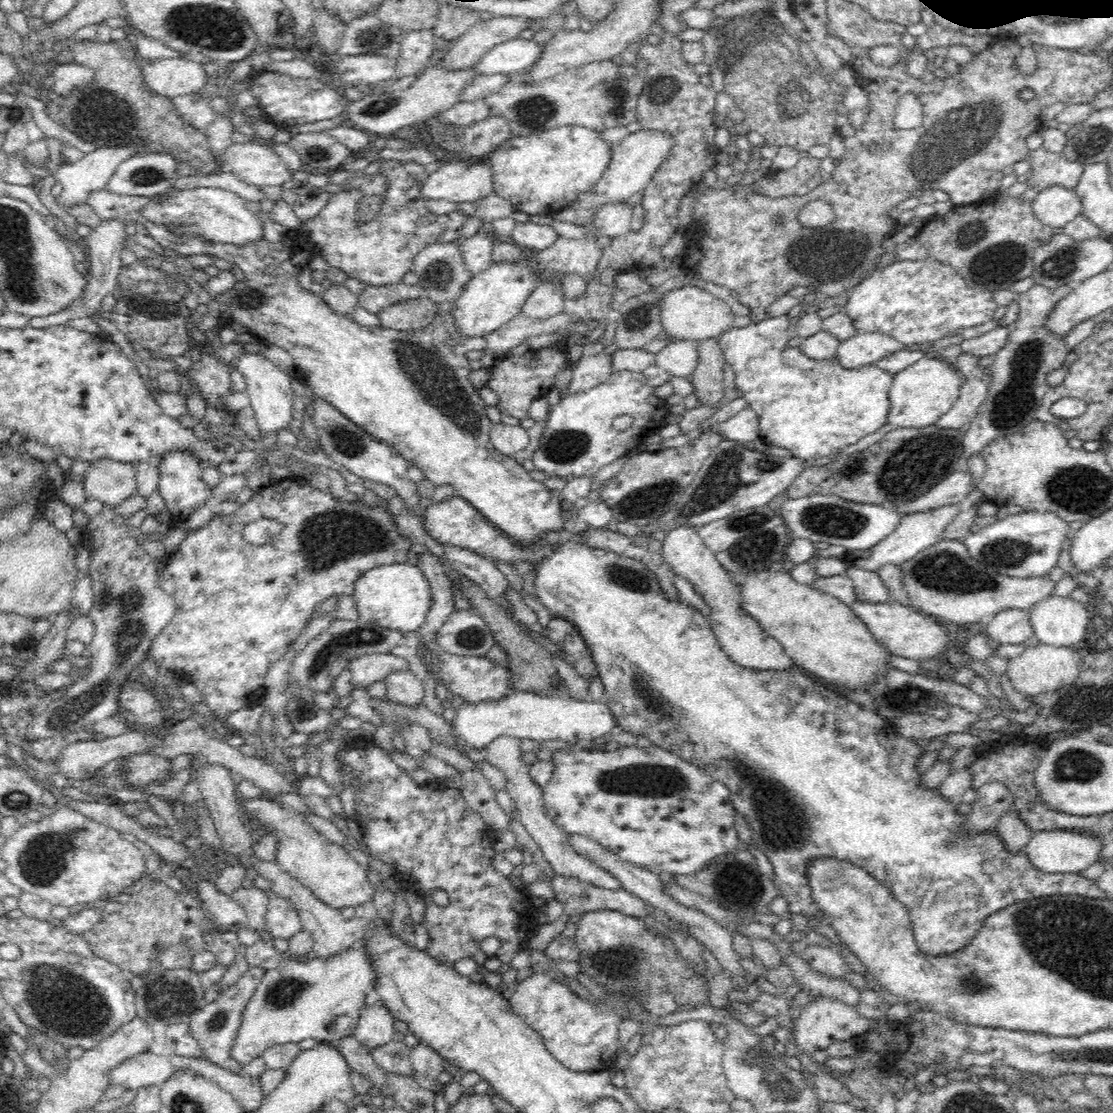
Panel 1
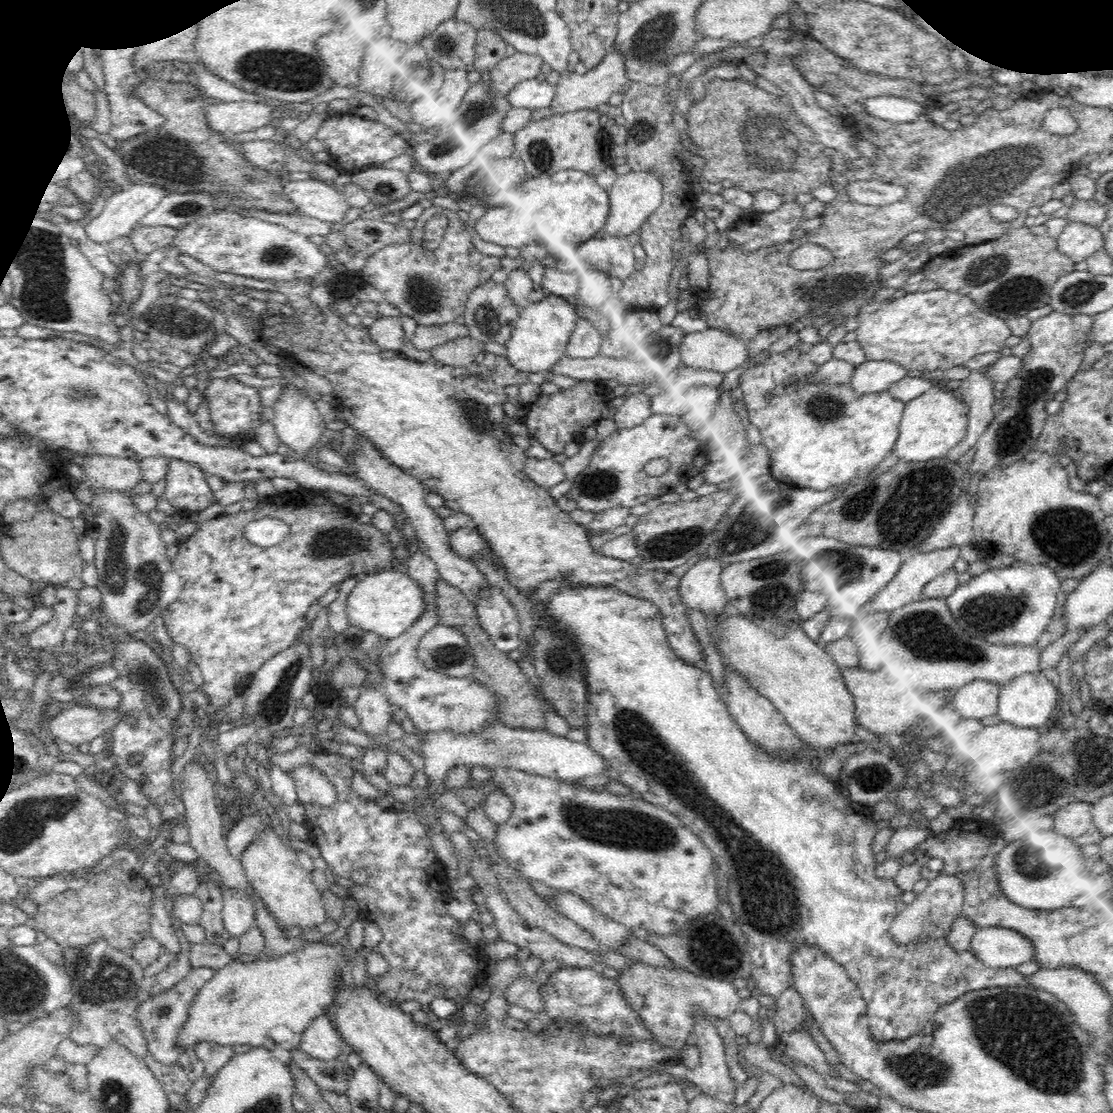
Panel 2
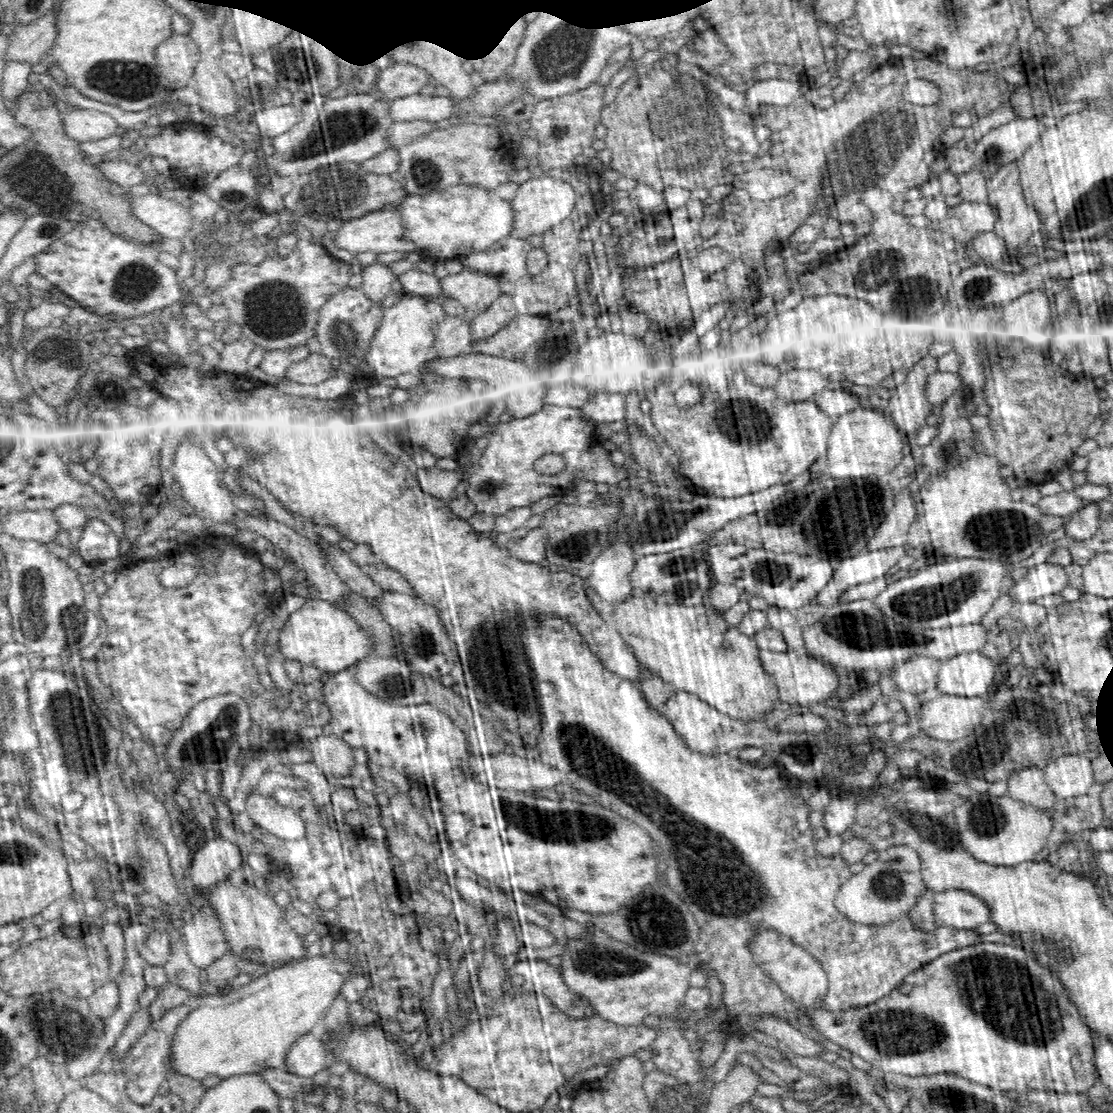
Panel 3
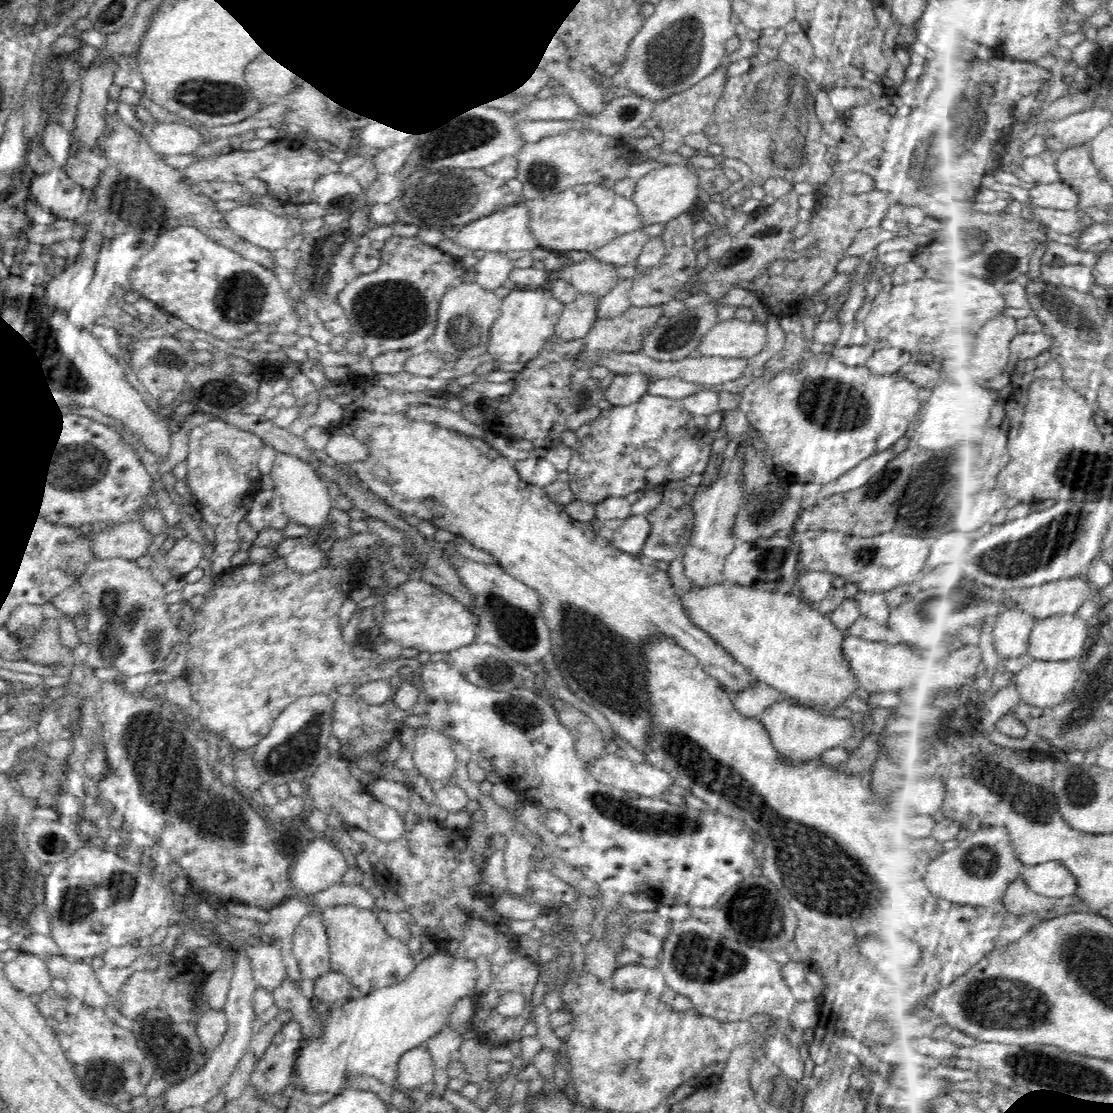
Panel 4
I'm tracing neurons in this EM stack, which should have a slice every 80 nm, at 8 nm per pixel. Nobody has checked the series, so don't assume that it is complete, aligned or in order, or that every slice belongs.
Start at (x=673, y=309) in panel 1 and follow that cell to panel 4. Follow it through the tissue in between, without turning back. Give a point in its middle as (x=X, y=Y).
(x=738, y=339)

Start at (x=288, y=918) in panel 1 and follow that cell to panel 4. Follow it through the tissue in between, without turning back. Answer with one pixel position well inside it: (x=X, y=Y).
(x=311, y=950)

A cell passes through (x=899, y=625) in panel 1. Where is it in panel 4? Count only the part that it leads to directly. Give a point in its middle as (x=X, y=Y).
(x=879, y=669)

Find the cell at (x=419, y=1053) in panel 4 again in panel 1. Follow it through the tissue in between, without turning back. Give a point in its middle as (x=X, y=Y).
(x=375, y=1029)

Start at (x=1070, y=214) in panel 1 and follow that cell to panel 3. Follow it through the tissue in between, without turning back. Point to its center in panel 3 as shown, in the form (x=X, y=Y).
(x=964, y=222)

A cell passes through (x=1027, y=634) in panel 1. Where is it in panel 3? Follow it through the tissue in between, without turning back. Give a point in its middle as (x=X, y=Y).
(x=920, y=675)

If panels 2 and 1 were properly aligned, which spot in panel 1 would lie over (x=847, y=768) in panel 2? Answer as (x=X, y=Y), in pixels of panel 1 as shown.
(x=862, y=691)

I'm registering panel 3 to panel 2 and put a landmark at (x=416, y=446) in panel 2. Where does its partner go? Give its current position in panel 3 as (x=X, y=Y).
(x=303, y=473)

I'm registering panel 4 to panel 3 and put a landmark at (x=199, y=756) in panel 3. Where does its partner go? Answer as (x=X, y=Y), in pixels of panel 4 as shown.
(x=293, y=763)

